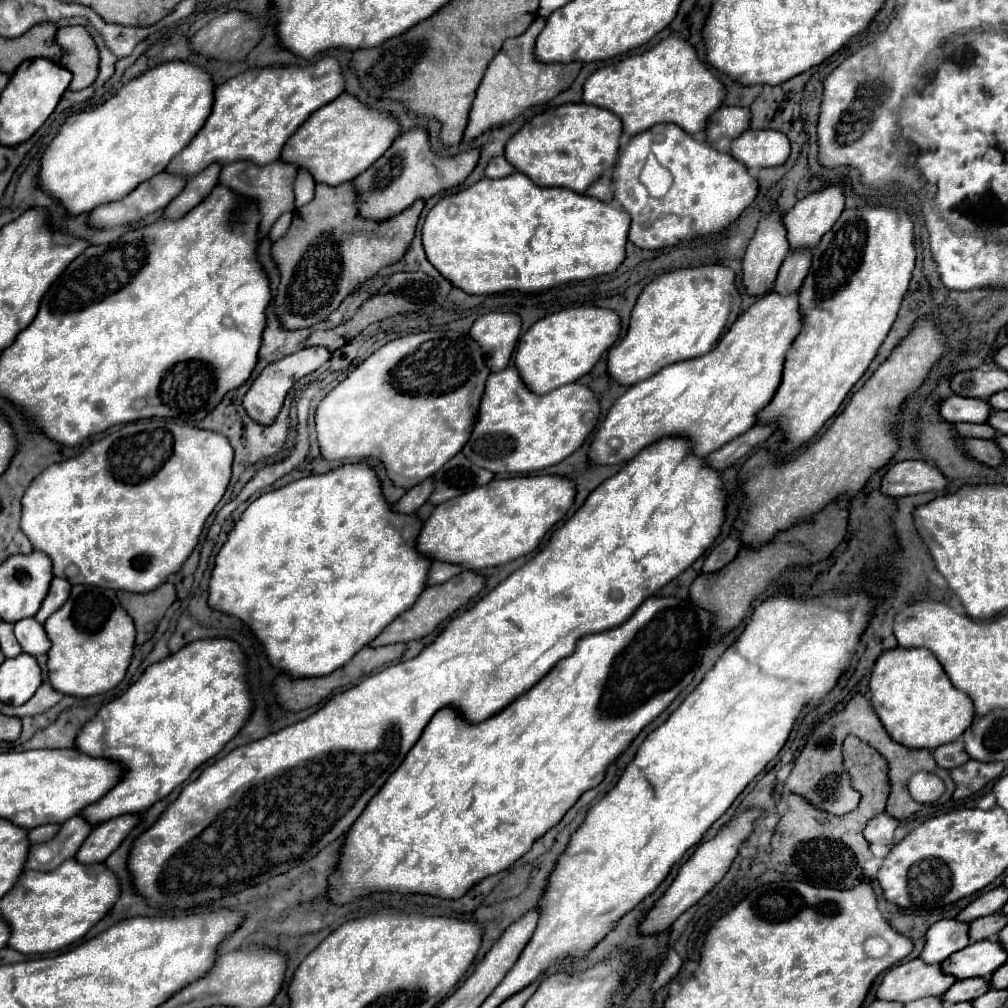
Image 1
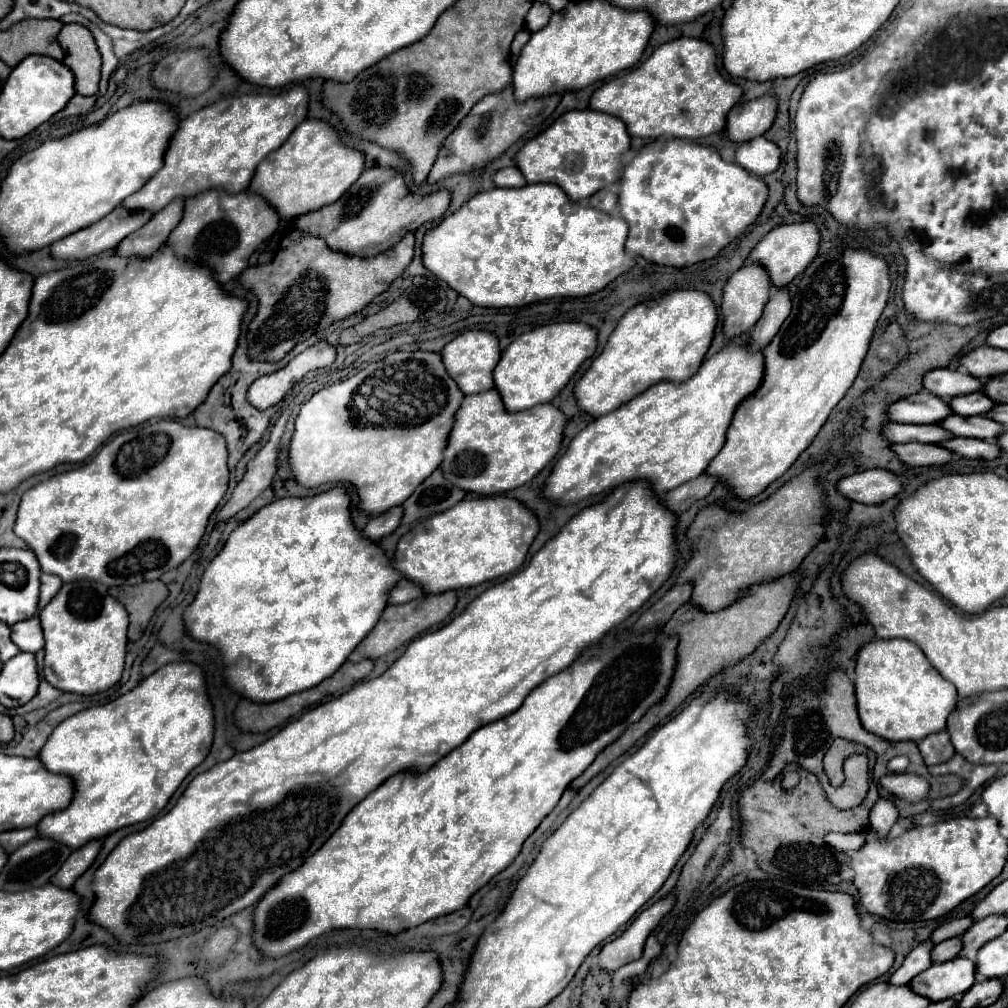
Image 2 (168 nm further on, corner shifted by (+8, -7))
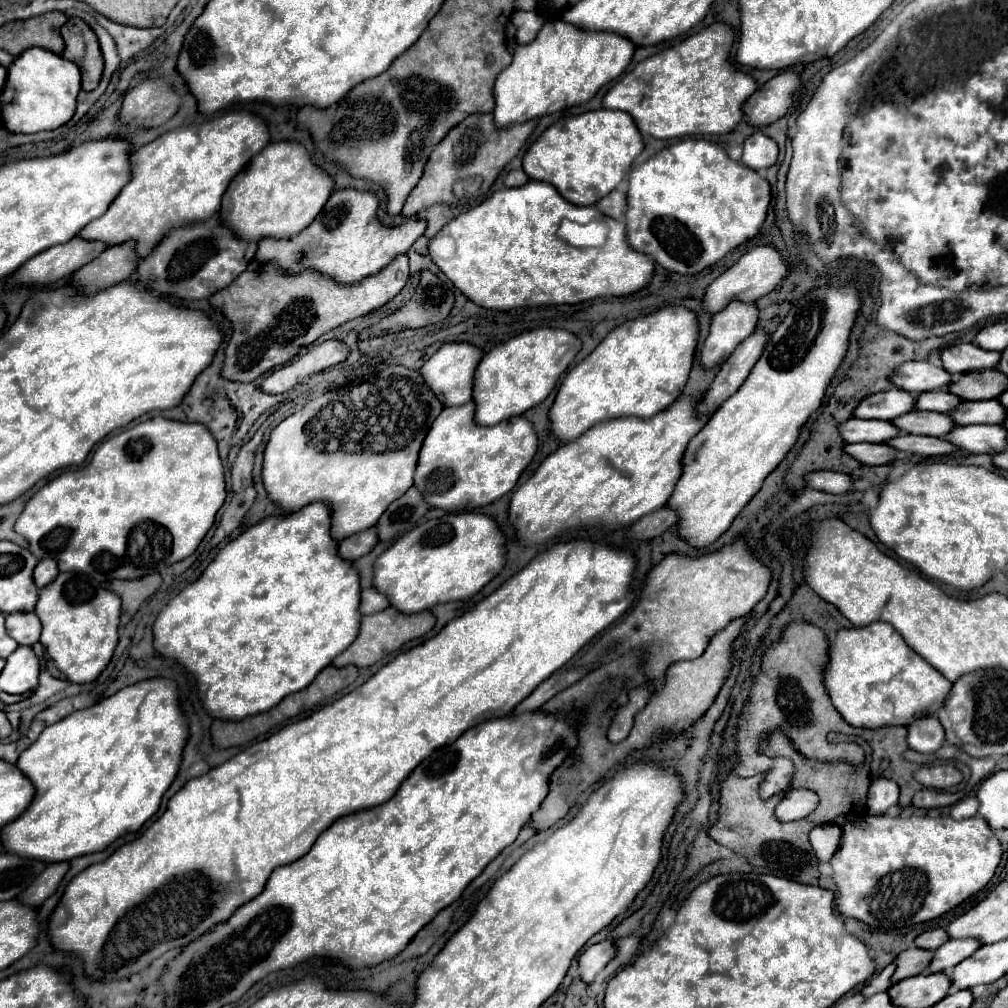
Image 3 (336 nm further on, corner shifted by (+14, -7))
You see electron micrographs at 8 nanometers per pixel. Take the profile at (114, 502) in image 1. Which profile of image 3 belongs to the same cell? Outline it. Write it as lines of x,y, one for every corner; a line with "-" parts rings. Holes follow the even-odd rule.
150,419
144,423
138,423
132,429
126,429
106,441
100,443
100,447
94,451
90,465
84,465
76,471
66,471
60,477
52,479
50,483
46,483
26,505
24,511
20,513
14,529
16,533
20,533
30,547
30,553
36,559
44,559
44,557
52,557
58,563
58,569
62,567
62,571
78,571
78,573
86,573
92,579
96,579
98,583
104,583
108,579
140,579
148,573
154,573
156,567
160,565
174,565
178,561
182,561
184,557
192,555
198,547
198,543
204,539
204,535
208,533
208,529
214,523
216,511
222,507
224,499
226,499
226,491
224,491
226,483
224,483
224,471
222,471
222,463
218,457
218,447
214,437
210,435
210,431
206,429
206,425
200,423
182,423
182,421
170,421
170,419

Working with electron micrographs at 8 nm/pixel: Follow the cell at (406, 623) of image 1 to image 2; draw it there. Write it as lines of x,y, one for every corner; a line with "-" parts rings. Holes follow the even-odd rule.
446,591
446,593
440,593
440,595
424,595
424,597
418,597
414,601
408,601
408,603
402,603
402,605
388,605
376,627
364,637
364,641
352,651
352,655
348,657
352,663
358,663
362,659
378,659
394,649
398,649
400,645
408,643
410,639
414,639
416,635
428,631
430,627
434,627
436,623
442,623
454,609
456,605
456,593
454,591

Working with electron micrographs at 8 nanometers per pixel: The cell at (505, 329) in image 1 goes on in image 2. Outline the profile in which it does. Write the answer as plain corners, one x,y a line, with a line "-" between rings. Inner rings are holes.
464,331
456,339
452,339
440,351
440,355
442,355
442,363
446,367
446,373
458,383
458,387
464,395
476,395
476,393
482,393
482,391
488,391
494,387
492,371
494,371
496,363
500,361
500,347
498,347
498,339
492,333

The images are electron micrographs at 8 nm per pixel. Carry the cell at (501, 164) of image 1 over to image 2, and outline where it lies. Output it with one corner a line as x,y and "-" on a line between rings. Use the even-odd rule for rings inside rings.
506,167
506,169
500,169
496,175
494,175
494,183
498,187
524,187
526,185
526,179
522,177
520,173
520,183
518,183
518,167

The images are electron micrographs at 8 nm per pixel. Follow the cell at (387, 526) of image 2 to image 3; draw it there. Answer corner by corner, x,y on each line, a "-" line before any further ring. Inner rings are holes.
372,527
372,529
366,529
364,533
354,533
352,537
346,537
344,541
340,541
340,555
344,559
354,561
370,553
376,543
378,543
378,533
376,533
376,527

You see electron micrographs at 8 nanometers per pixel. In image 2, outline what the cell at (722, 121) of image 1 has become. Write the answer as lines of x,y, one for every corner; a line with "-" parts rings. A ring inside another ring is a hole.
766,93
754,101
746,101
746,105
736,105
728,113
726,133
730,141
744,143
748,139
764,135
776,117
778,111
778,97

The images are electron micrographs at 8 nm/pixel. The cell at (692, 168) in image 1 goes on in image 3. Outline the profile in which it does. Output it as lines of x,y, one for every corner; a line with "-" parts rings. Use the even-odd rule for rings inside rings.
686,139
676,145
664,147
642,165
632,165
628,173
628,209
626,229
632,249
652,257
668,271
700,273
714,265
728,251
752,239
766,219
770,205
770,185
756,171
730,161
722,147
704,139

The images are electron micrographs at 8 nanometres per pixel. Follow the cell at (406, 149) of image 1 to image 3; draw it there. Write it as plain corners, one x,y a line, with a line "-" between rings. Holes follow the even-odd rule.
354,187
340,189
332,193
318,217
298,235
288,239
264,237
258,243
256,257
260,261
278,263
286,273
298,275
312,267
324,275
330,275
338,283
356,283
384,269
384,265
388,265
396,255
406,253
426,229
424,221
418,219
408,219
402,225
388,227
378,219
378,207
380,199
374,191
360,191

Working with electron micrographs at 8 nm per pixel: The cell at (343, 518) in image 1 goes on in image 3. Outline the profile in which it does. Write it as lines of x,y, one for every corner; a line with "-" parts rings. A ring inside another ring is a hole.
320,501
306,505
304,509
298,509
296,513
266,517
266,519
258,521
256,525
252,525
250,529
246,529
244,533
240,533
228,545
224,545
220,549
220,553
216,555
216,559
200,575
200,579
194,581
192,585
188,585
186,589
182,589
160,611
160,615
154,621
154,649
164,657
180,661
196,677
202,705
212,717
240,721
244,717
258,715
258,713
272,709
288,693
296,693
296,691
308,687
314,681
314,677
322,669
332,665
334,657
340,655
344,649
348,649
348,645
356,639
356,629
360,629
360,617
362,617
360,607
358,607
360,605
360,573
358,573
354,561
344,561
340,557
340,553
336,553
336,549
338,549
338,543
332,541
332,535
330,535
330,513
328,513
328,507

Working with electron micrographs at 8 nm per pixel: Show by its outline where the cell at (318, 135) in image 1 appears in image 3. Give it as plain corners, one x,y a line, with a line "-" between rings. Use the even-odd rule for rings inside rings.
298,141
266,145
230,183
220,211
228,225
242,239
292,237
300,233
324,209
334,191
334,177
320,169
306,147

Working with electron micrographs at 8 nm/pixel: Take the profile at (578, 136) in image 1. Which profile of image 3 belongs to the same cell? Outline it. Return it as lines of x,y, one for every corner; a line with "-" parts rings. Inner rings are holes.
598,109
580,115
566,115
550,125
526,151
522,167
530,179
554,185
570,203
596,205
596,201
606,197
624,179
642,147
642,135
636,131
628,113

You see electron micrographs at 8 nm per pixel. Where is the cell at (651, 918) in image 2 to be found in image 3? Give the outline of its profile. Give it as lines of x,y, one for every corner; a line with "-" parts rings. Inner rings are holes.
606,939
602,943
590,945
582,957
580,957
580,969
582,969
582,979
586,983
592,983
594,977
616,957
616,943
614,939

